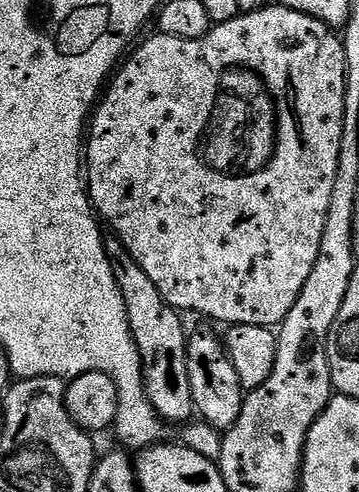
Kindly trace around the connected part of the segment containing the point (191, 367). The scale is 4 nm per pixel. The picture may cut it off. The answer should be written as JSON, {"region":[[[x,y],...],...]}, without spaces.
{"region":[[[191,332],[186,342],[186,350],[188,383],[192,383],[192,399],[197,416],[219,431],[231,429],[236,419],[240,419],[244,390],[240,375],[236,375],[236,367],[232,367],[230,356],[226,353],[223,338],[214,333]]]}

